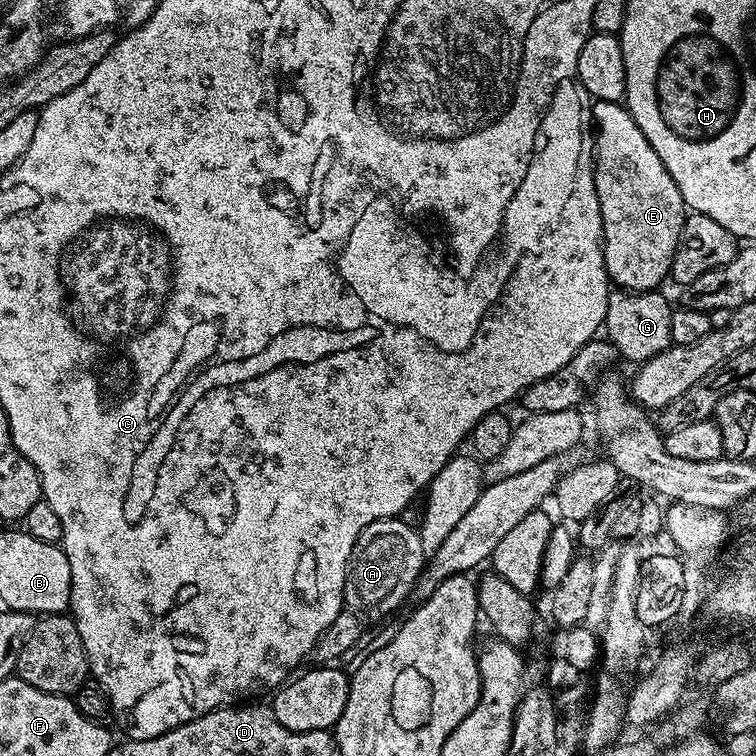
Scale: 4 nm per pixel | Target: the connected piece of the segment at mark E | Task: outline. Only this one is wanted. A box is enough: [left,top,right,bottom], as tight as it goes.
[591,100,686,292]

